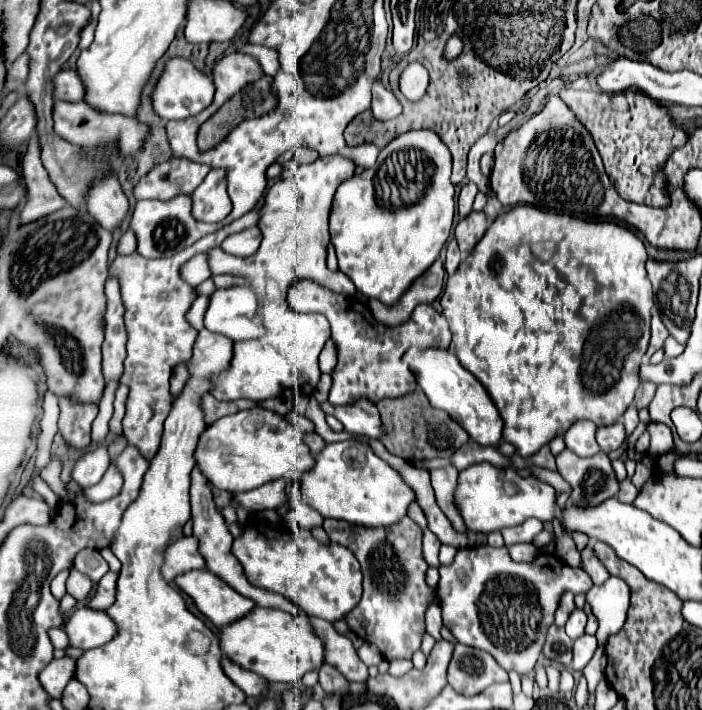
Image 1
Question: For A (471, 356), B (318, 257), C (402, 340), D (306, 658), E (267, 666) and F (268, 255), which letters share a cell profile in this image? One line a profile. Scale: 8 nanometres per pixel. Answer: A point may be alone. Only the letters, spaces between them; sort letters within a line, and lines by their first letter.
A
B F
C
D E

